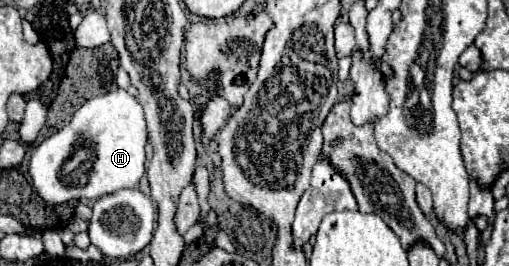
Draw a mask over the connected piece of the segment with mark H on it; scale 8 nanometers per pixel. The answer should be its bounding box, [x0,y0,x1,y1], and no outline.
[28,90,146,204]

